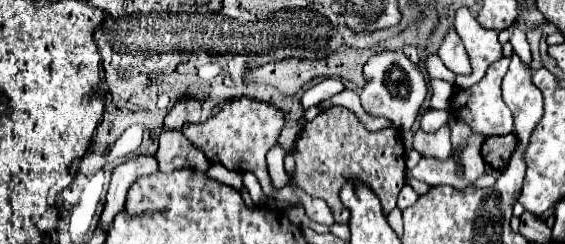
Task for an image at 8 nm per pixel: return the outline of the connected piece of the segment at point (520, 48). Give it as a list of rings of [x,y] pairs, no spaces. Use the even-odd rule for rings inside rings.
[[[517,20],[513,26],[511,26],[511,46],[513,46],[513,50],[515,50],[515,54],[517,56],[521,56],[521,60],[523,62],[531,62],[531,52],[529,52],[529,42],[527,42],[527,38],[525,38],[525,32],[523,32],[523,28],[521,28],[521,22]]]

